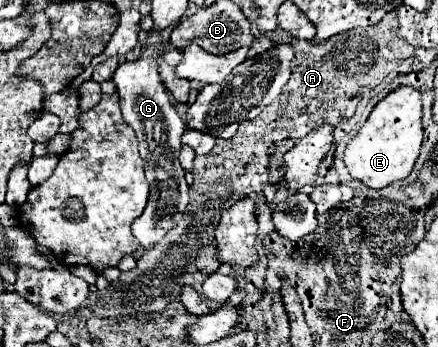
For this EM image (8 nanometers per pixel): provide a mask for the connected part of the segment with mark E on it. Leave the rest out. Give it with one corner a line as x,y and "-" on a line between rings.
402,85
380,99
364,127
346,145
344,165
352,179
364,183
370,189
384,189
394,181
406,179
418,159
422,145
422,95
416,87

